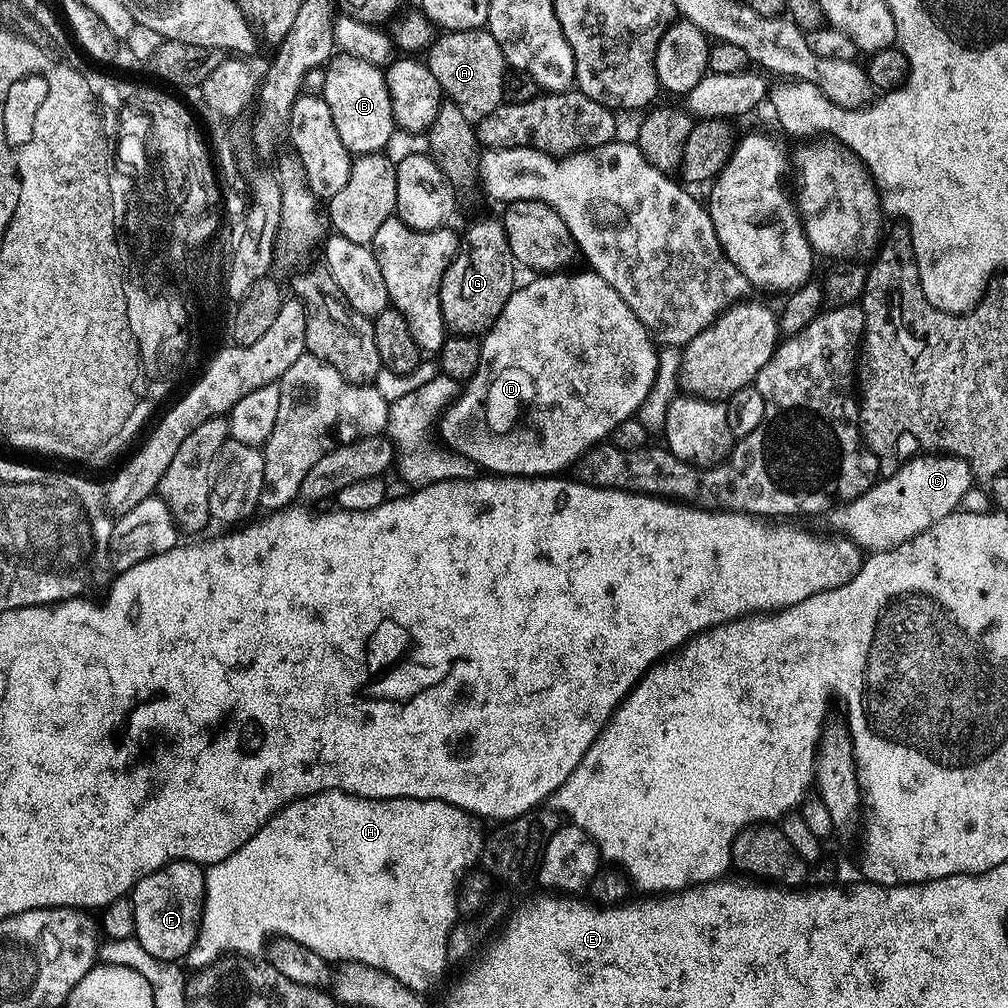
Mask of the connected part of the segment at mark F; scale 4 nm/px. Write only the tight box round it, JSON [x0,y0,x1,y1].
[132,858,204,962]

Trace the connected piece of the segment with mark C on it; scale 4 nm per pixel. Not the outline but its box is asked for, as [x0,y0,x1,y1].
[835,454,974,553]

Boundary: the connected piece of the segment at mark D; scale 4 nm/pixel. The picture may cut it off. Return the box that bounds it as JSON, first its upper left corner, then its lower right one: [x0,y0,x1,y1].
[447,271,658,477]

